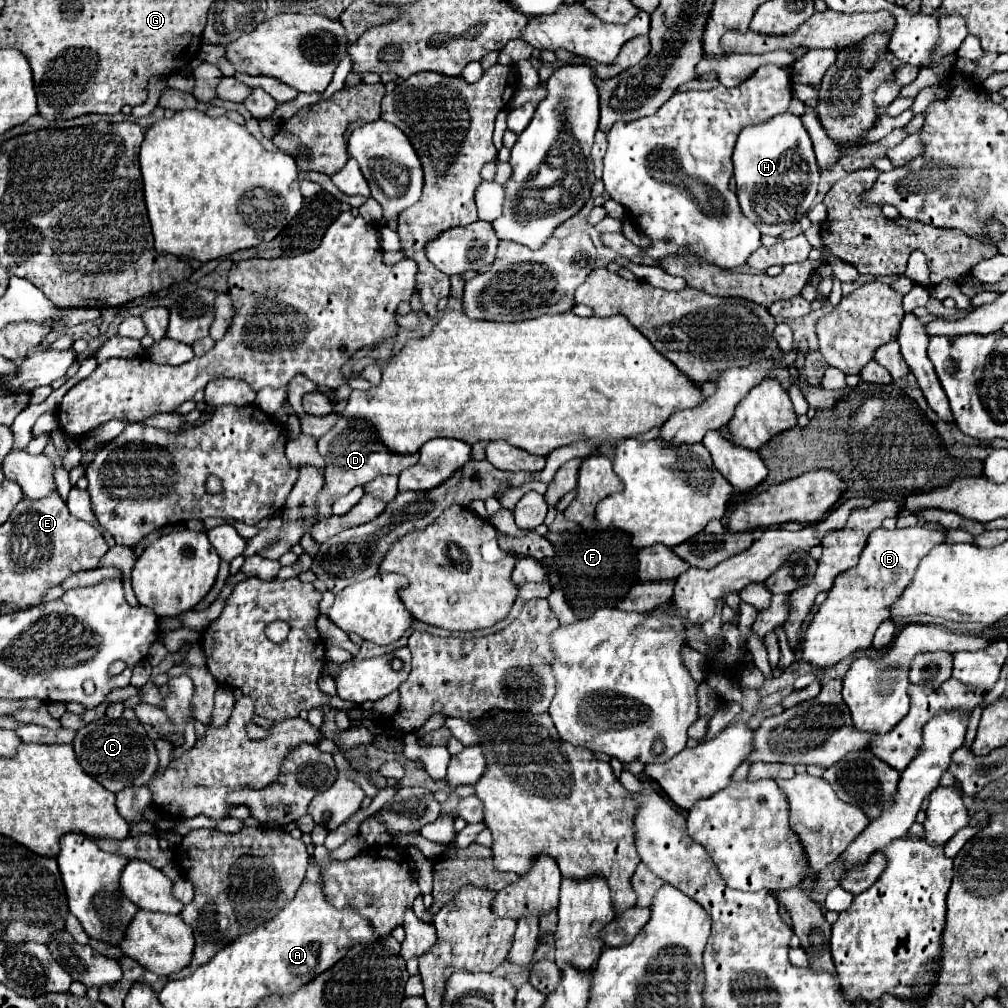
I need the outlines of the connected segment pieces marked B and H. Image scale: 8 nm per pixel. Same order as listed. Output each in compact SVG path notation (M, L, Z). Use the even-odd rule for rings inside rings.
M921 525L893 531L883 527L875 529L869 535L859 563L835 577L835 585L831 587L825 603L809 623L803 641L803 659L815 663L821 669L827 669L859 649L869 649L877 627L891 619L891 605L913 581L919 561L935 545L943 543L943 539L945 531L921 529Z
M783 113L763 125L745 127L733 151L737 197L745 217L761 229L761 235L781 235L791 229L813 205L819 183L819 167L813 145L801 119Z

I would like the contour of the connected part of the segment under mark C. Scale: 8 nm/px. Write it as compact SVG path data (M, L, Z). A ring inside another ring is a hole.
M103 717L77 731L73 739L73 749L83 771L113 793L119 793L135 785L137 787L145 785L147 779L151 779L159 767L155 743L147 737L145 727L139 721L129 721L129 719L113 721Z

